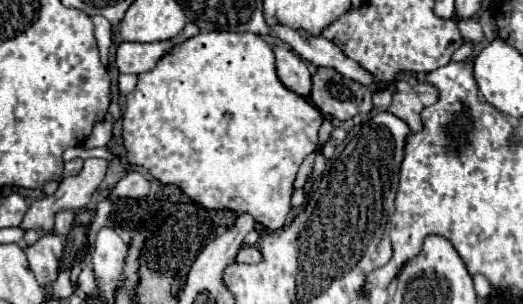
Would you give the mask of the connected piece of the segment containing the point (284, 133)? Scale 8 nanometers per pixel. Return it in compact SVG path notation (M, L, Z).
M206 31L178 43L154 71L138 75L136 89L126 97L122 137L132 165L146 167L162 183L178 185L206 209L250 213L266 229L276 231L286 223L298 167L314 153L320 125L320 111L278 79L272 47L260 35Z

